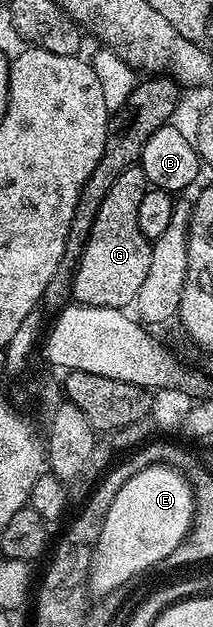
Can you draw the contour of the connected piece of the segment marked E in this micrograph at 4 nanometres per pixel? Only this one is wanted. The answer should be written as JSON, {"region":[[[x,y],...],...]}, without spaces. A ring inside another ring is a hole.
{"region":[[[153,465],[134,473],[109,505],[100,535],[95,539],[87,586],[101,597],[130,584],[143,571],[160,567],[186,537],[194,513],[192,486],[183,471]]]}

